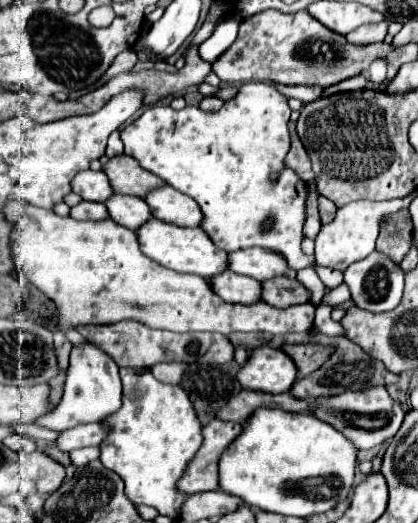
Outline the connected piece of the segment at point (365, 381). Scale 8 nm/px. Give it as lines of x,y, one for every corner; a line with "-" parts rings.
330,337
330,345
334,347
332,357
314,373
310,373
304,379
298,379
292,385
292,395
300,397
300,399
314,399
314,397
334,397
338,393
346,393
346,391
358,391
358,389
370,389
374,385
392,385
396,383
400,377
390,373
382,361
366,355
356,343
348,341
346,337

